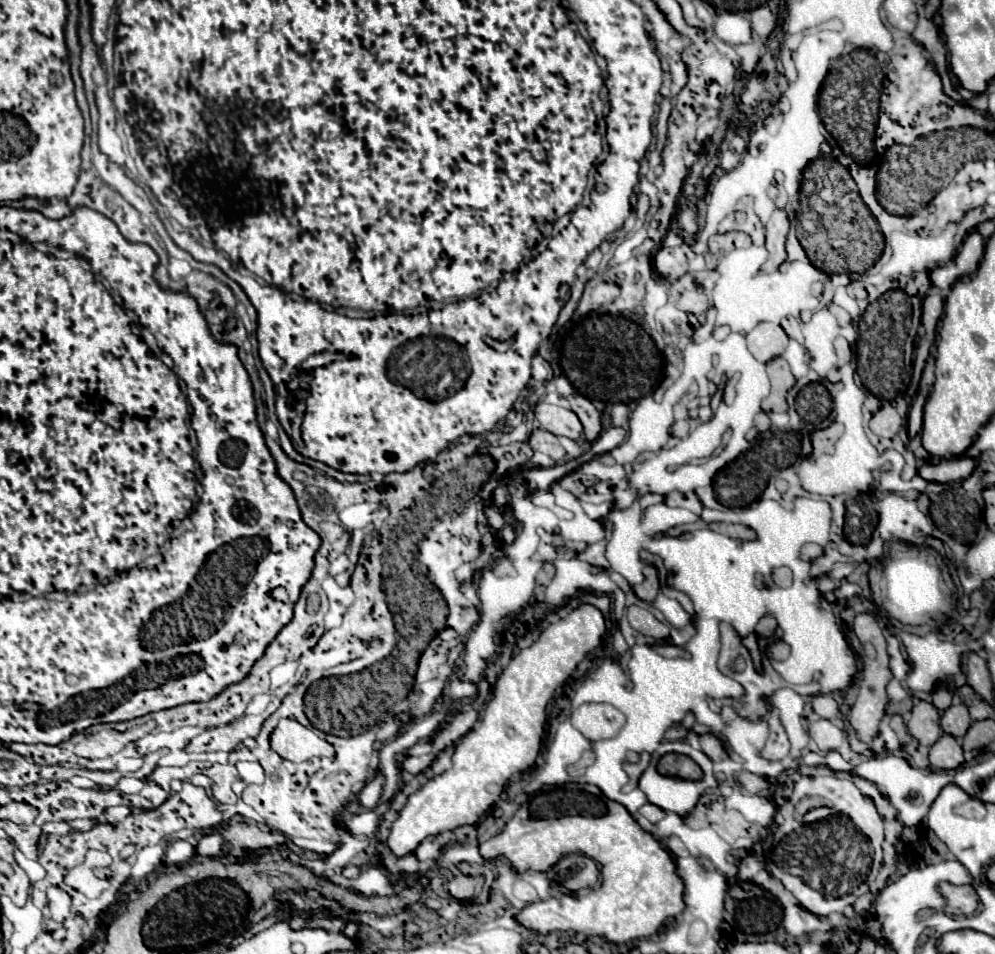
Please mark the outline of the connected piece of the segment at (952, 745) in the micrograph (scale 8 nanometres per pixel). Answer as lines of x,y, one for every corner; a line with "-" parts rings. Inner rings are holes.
944,734
932,748
930,748
930,766
936,770
954,770
964,764
962,746
948,734

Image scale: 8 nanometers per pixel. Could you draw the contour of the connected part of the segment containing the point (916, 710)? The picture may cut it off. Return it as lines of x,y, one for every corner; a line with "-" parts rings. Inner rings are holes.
918,702
910,712
906,728
918,744
930,748
942,736
942,728
938,722
940,722
938,710
930,702

